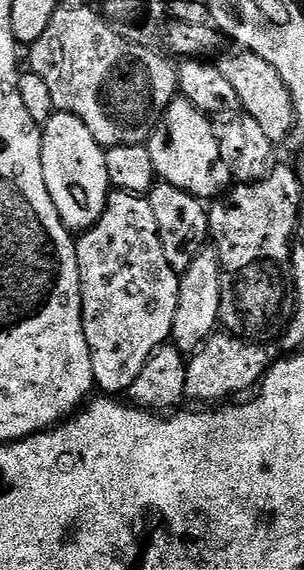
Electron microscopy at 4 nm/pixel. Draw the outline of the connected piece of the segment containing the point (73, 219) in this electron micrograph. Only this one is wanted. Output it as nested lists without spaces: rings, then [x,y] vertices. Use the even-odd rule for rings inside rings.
[[[55,112],[44,126],[42,166],[48,195],[52,195],[52,203],[66,228],[71,231],[93,228],[106,210],[112,186],[103,146],[92,139],[92,131],[88,131],[85,121],[71,113]]]

